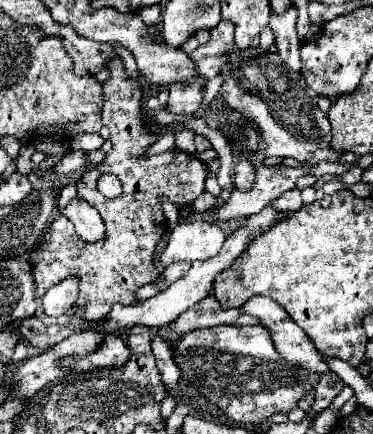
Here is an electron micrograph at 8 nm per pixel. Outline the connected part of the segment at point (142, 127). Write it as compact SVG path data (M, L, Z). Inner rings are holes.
M116 59L116 63L108 63L108 71L110 77L102 83L102 123L108 125L114 147L100 165L88 169L78 181L78 197L86 199L92 207L98 209L106 225L106 235L98 243L84 243L66 217L56 217L48 231L42 235L32 259L32 273L38 287L38 307L42 295L52 285L64 281L70 275L80 279L76 305L57 319L38 317L45 325L68 321L78 307L86 307L88 322L98 323L108 317L108 311L114 303L136 303L136 291L142 285L160 279L160 271L156 271L154 265L156 243L166 231L166 217L160 207L160 197L166 197L178 209L188 207L204 191L204 181L208 177L208 167L200 159L180 149L170 149L152 157L146 155L150 145L158 141L158 133L152 133L148 129L148 121L142 113L142 87L138 85L138 81L132 81L126 75L122 59ZM102 173L114 173L120 179L122 193L116 199L108 199L96 189L96 181Z

